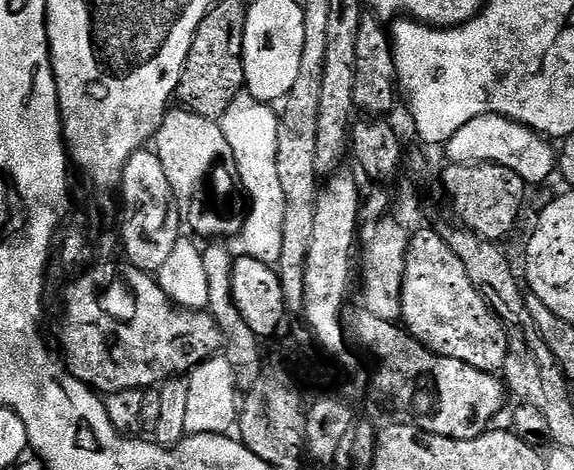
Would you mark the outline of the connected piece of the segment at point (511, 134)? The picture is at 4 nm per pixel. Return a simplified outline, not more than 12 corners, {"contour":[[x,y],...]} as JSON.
{"contour":[[505,115],[464,120],[449,163],[494,163],[527,185],[555,175],[544,135]]}

